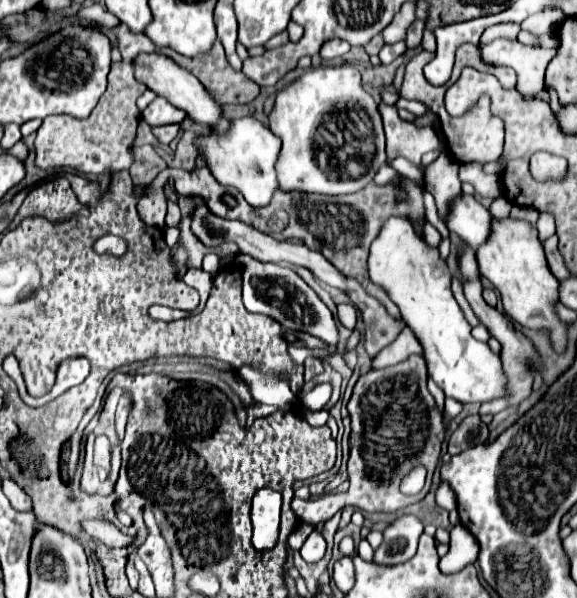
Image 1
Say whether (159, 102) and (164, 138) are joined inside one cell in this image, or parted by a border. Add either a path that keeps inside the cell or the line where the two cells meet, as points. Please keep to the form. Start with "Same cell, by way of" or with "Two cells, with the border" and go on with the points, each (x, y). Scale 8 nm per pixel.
Two cells, with the border (152, 127), (157, 127), (160, 125), (179, 124)

